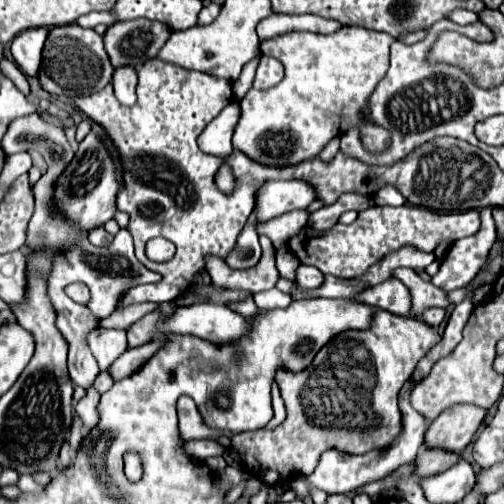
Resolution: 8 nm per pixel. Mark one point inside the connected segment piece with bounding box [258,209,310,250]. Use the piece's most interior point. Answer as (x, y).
(280, 230)

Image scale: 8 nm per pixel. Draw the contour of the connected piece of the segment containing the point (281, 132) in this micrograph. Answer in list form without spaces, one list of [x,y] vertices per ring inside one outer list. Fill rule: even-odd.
[[[342,26],[332,34],[314,34],[314,32],[286,32],[264,40],[260,44],[262,54],[274,56],[280,62],[286,62],[286,74],[280,84],[270,90],[248,90],[240,100],[240,122],[234,130],[232,144],[242,150],[246,156],[260,164],[270,166],[290,166],[302,160],[314,158],[334,136],[346,132],[352,124],[360,122],[360,110],[366,106],[368,96],[376,84],[384,78],[388,70],[388,54],[394,38],[386,32],[366,30],[358,26]]]

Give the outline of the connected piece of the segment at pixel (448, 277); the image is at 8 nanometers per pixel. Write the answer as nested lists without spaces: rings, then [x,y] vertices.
[[[490,208],[480,210],[480,220],[480,230],[474,236],[452,242],[444,260],[440,262],[438,274],[432,278],[432,284],[440,290],[450,292],[464,288],[488,260],[488,254],[496,242],[496,228]]]

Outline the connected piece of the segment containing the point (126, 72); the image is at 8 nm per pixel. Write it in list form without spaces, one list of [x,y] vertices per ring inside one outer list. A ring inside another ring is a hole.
[[[132,66],[126,68],[116,68],[114,72],[114,96],[118,98],[120,104],[132,106],[136,102],[136,70]]]

